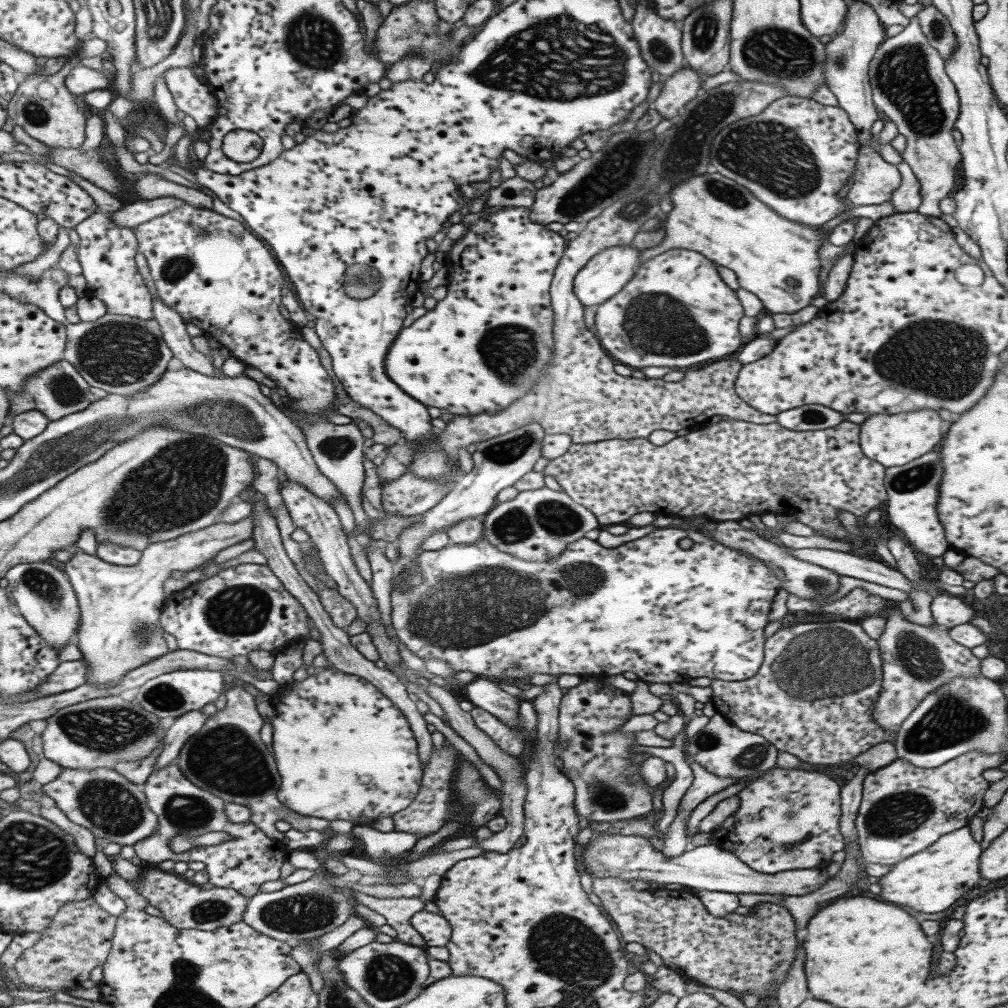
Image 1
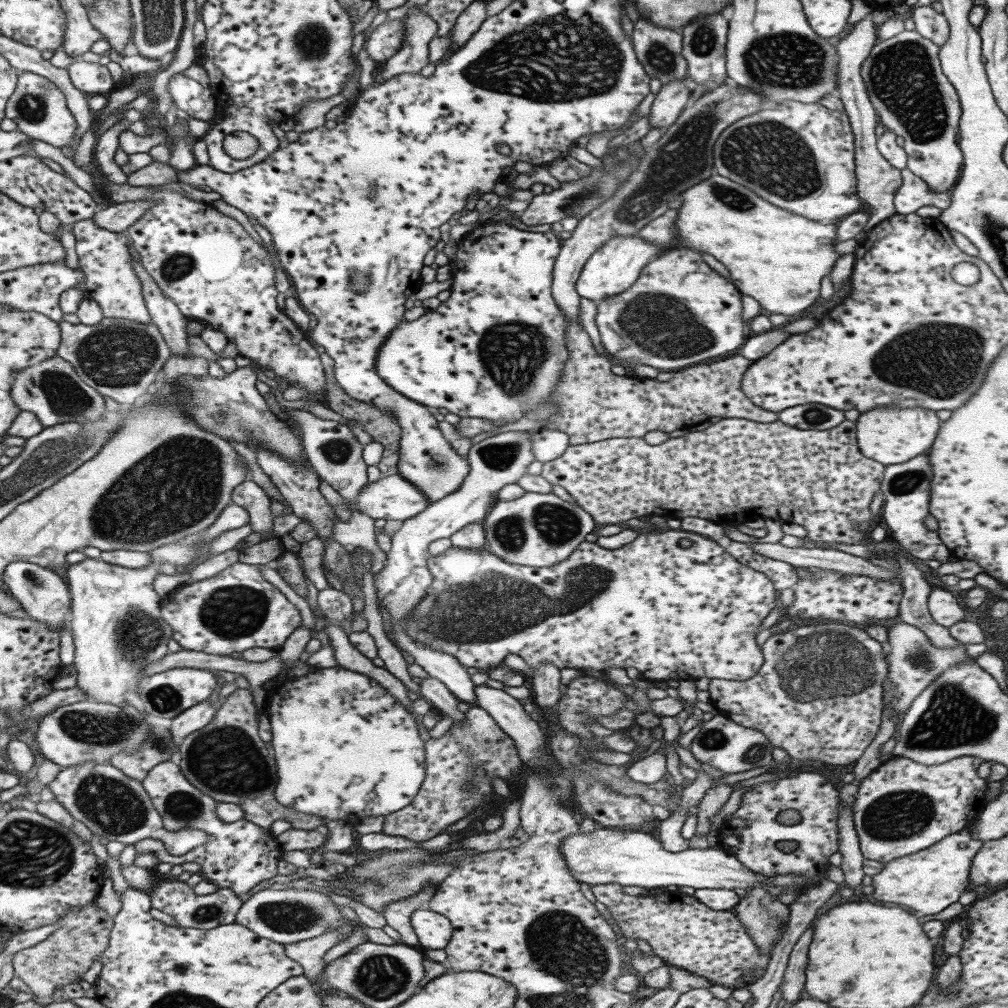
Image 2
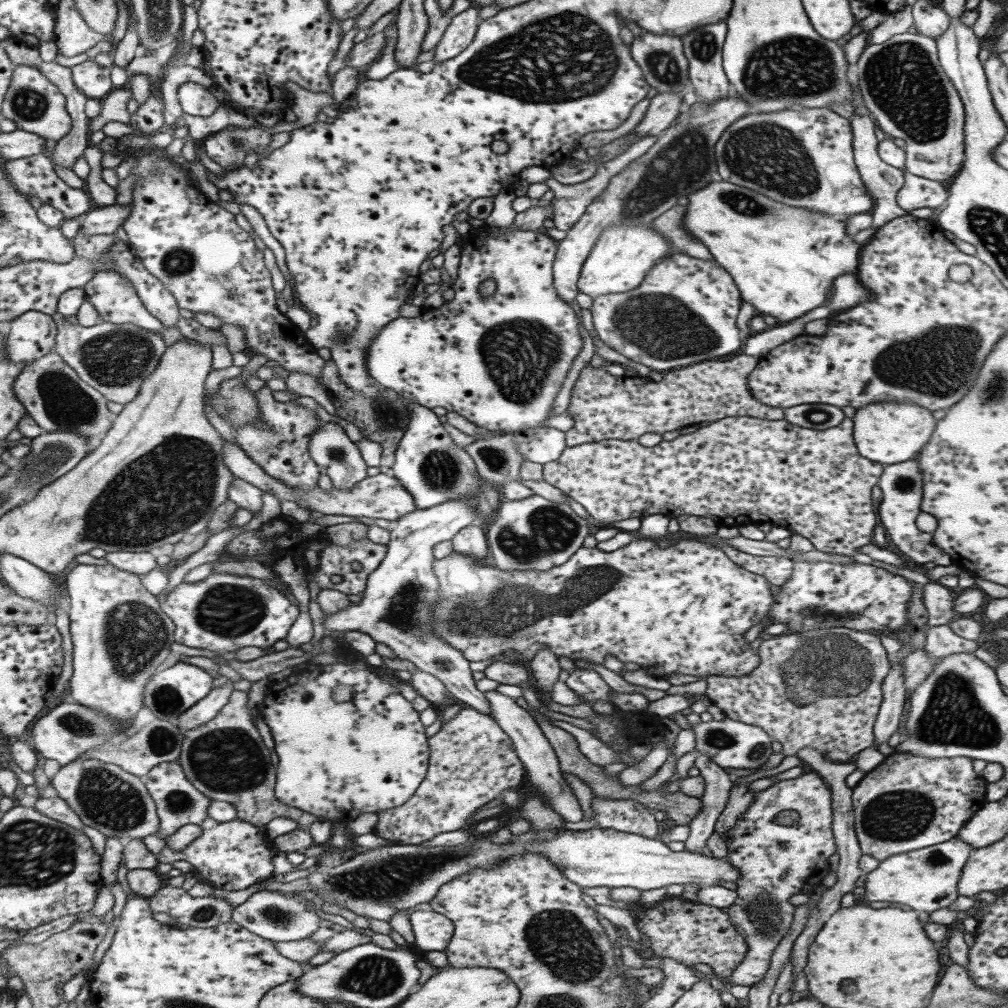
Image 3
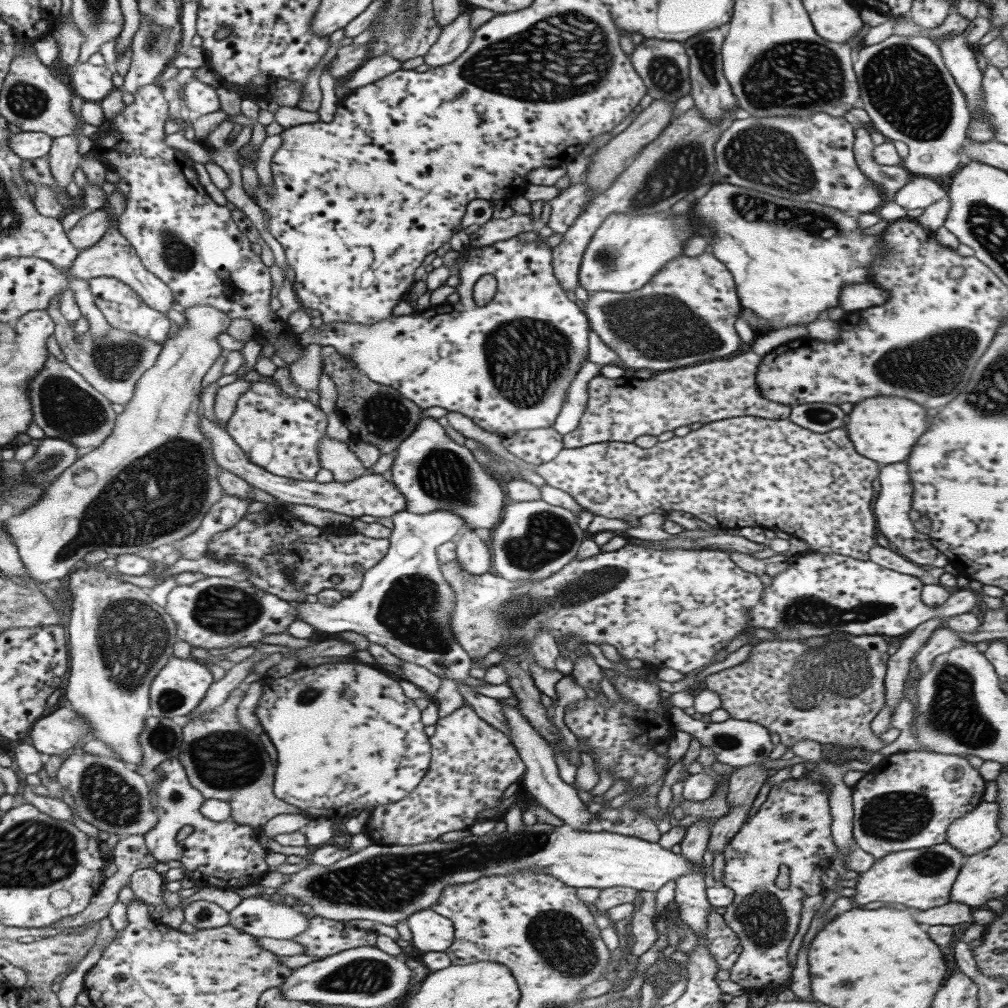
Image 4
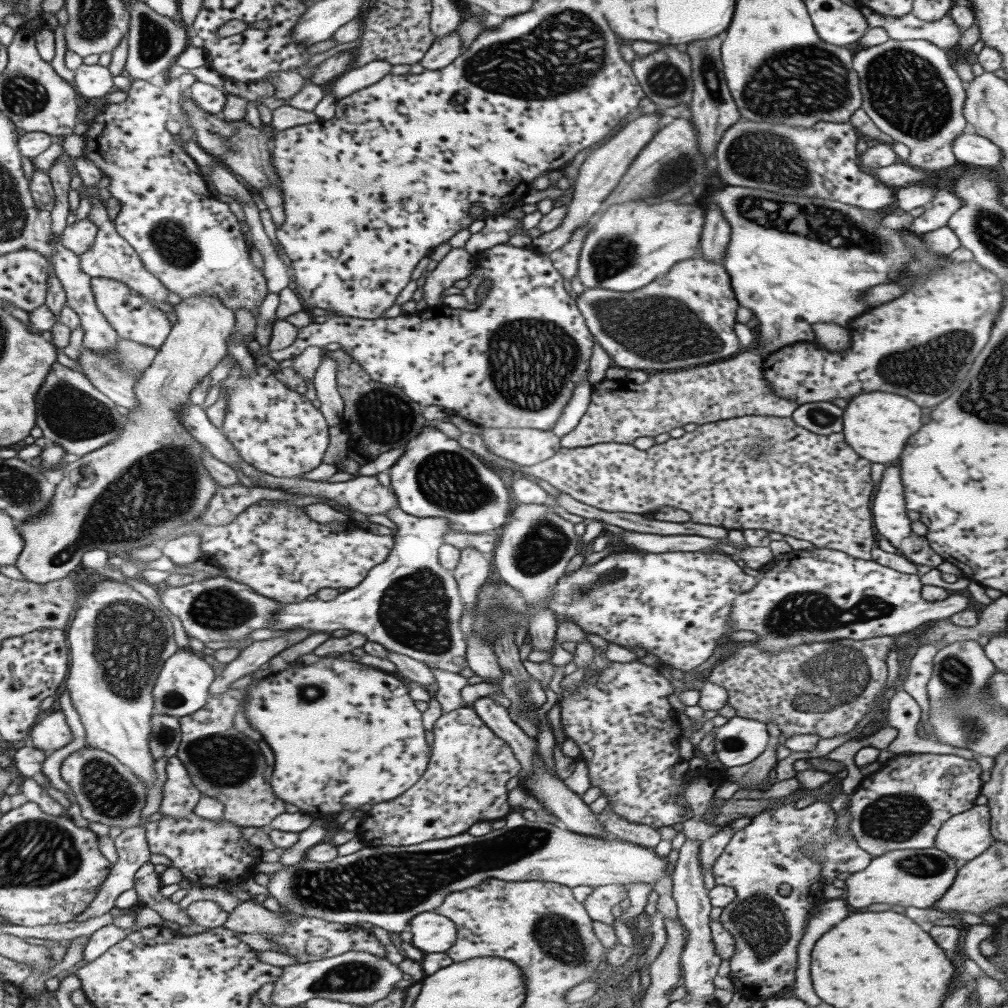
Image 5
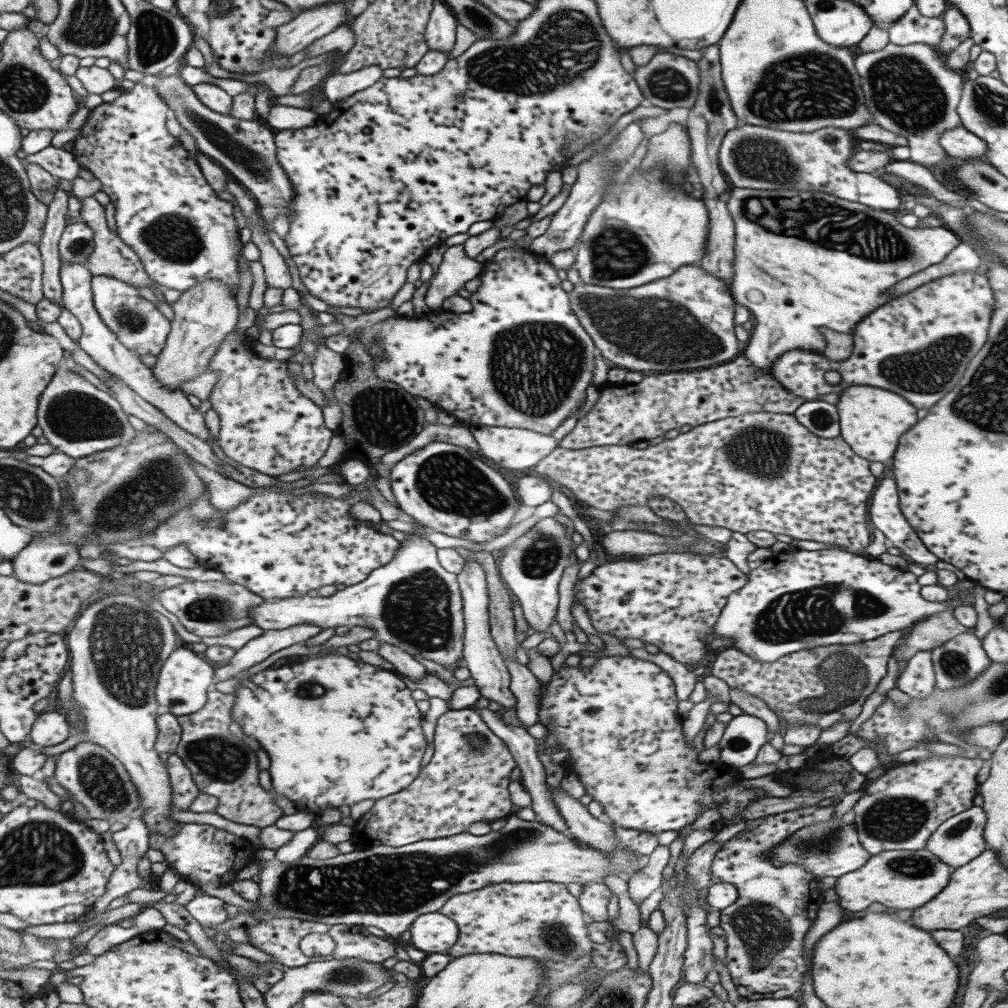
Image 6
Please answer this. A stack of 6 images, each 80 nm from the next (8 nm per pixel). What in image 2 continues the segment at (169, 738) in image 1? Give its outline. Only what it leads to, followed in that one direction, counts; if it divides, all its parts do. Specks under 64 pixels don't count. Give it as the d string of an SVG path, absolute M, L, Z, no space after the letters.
M204 700L190 706L183 713L171 719L171 725L168 729L172 741L178 746L185 736L206 725L217 712L217 708L221 706L218 702L216 704L219 706L211 706L207 700Z

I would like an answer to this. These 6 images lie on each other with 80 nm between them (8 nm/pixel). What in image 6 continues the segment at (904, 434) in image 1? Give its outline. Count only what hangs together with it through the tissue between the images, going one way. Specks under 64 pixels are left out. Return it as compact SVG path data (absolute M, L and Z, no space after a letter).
M851 385L844 388L838 398L839 401L835 406L838 414L840 438L851 448L854 454L869 463L883 464L891 459L893 452L897 449L897 441L899 441L901 434L909 431L911 426L917 422L917 418L919 418L919 416L915 416L915 408L913 408L912 404L909 404L902 396L887 392L882 388Z

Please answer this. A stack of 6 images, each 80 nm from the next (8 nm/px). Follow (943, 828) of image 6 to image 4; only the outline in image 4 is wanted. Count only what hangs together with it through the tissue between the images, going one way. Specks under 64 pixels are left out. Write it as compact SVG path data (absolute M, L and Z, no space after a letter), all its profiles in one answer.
M981 801L971 812L951 822L945 831L946 842L966 858L993 846L1002 834L998 829L998 804Z

